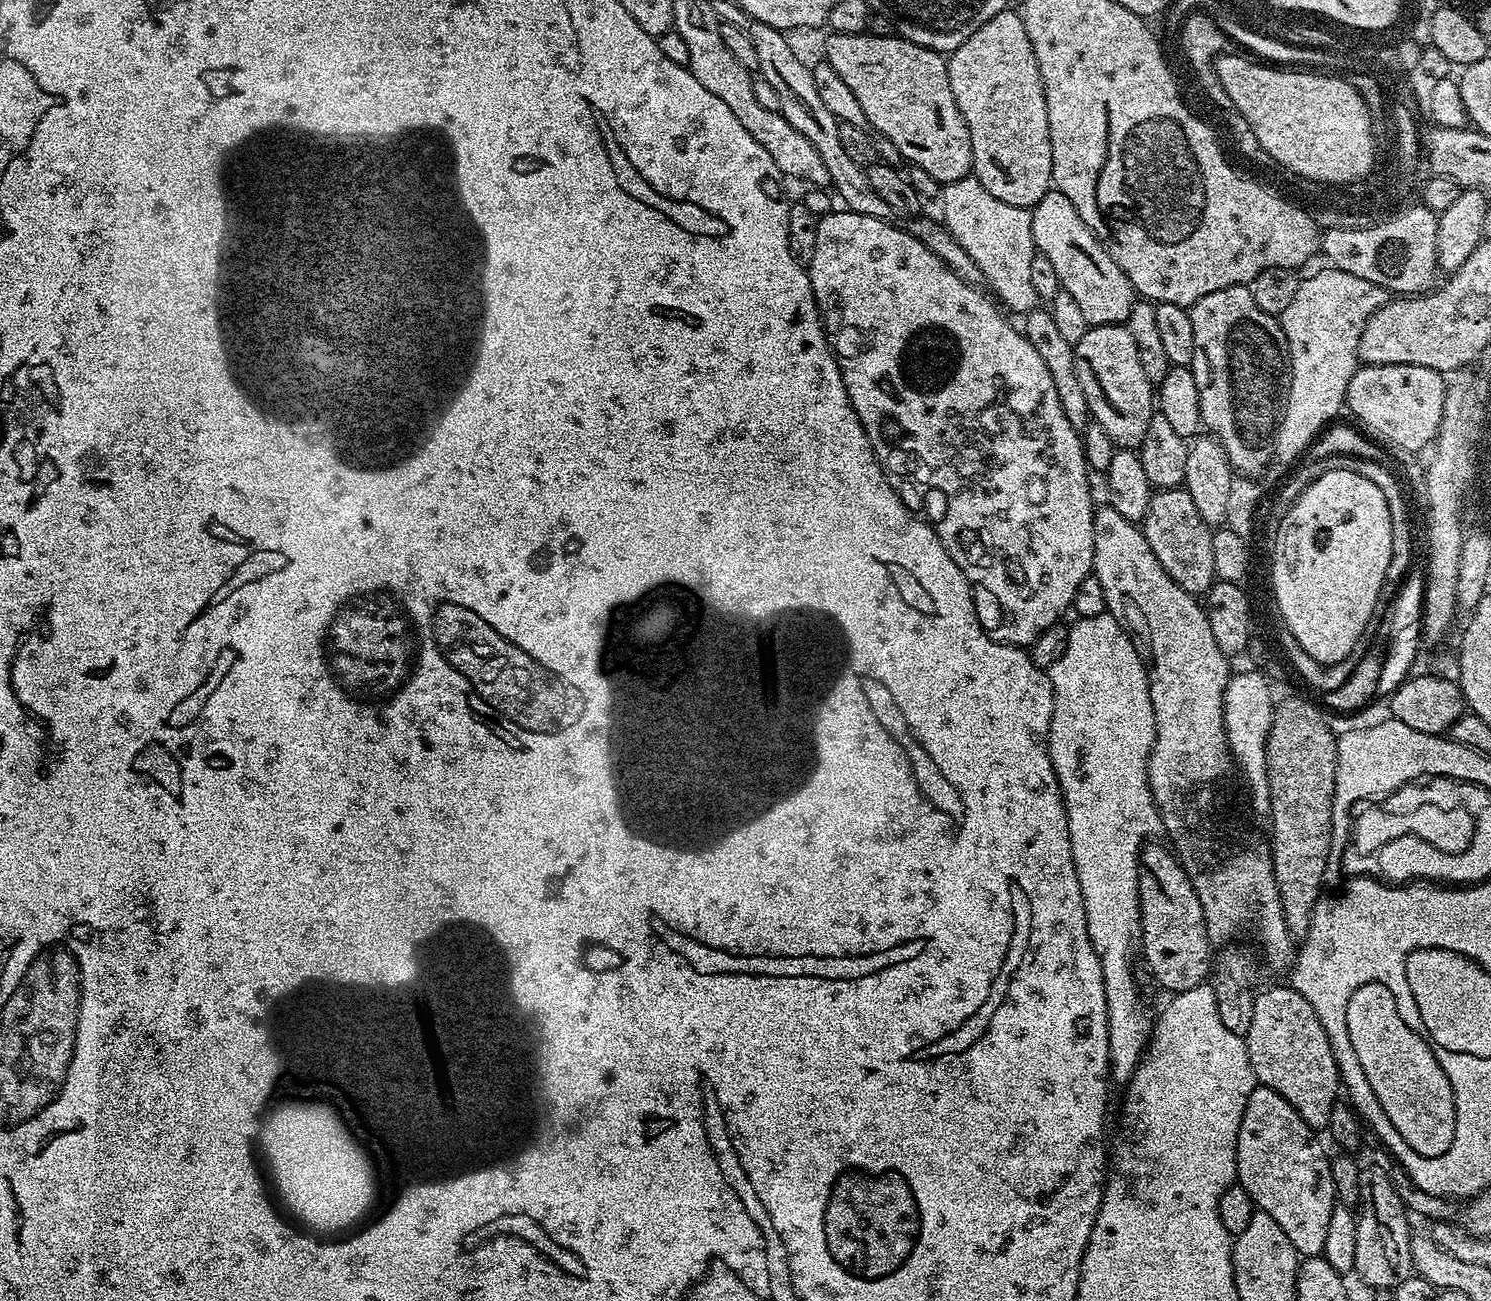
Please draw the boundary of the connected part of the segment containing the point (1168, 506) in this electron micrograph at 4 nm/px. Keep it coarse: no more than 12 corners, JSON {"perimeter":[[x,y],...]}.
{"perimeter":[[1187,488],[1153,491],[1142,531],[1200,598],[1216,583],[1213,529]]}

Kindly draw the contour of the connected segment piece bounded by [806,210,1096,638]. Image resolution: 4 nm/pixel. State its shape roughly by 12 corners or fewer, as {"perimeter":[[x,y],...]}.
{"perimeter":[[833,210],[806,265],[909,506],[1035,638],[1093,575],[1081,433],[987,291]]}

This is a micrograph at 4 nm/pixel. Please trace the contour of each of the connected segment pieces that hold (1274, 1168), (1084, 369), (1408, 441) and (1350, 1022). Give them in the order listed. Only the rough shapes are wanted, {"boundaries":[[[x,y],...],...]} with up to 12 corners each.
{"boundaries":[[[1274,1090],[1238,1130],[1236,1179],[1301,1257],[1337,1206],[1332,1160]],[[1124,324],[1089,327],[1074,370],[1089,417],[1139,449],[1154,386]],[[1366,364],[1347,411],[1416,454],[1445,423],[1445,373]],[[1381,984],[1346,1006],[1350,1046],[1404,1144],[1454,1142],[1432,1045]]]}

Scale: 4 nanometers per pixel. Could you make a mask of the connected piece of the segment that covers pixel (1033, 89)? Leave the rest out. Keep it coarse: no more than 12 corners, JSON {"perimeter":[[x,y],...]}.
{"perimeter":[[1019,11],[947,57],[972,172],[1031,210],[1053,187],[1044,83]]}

